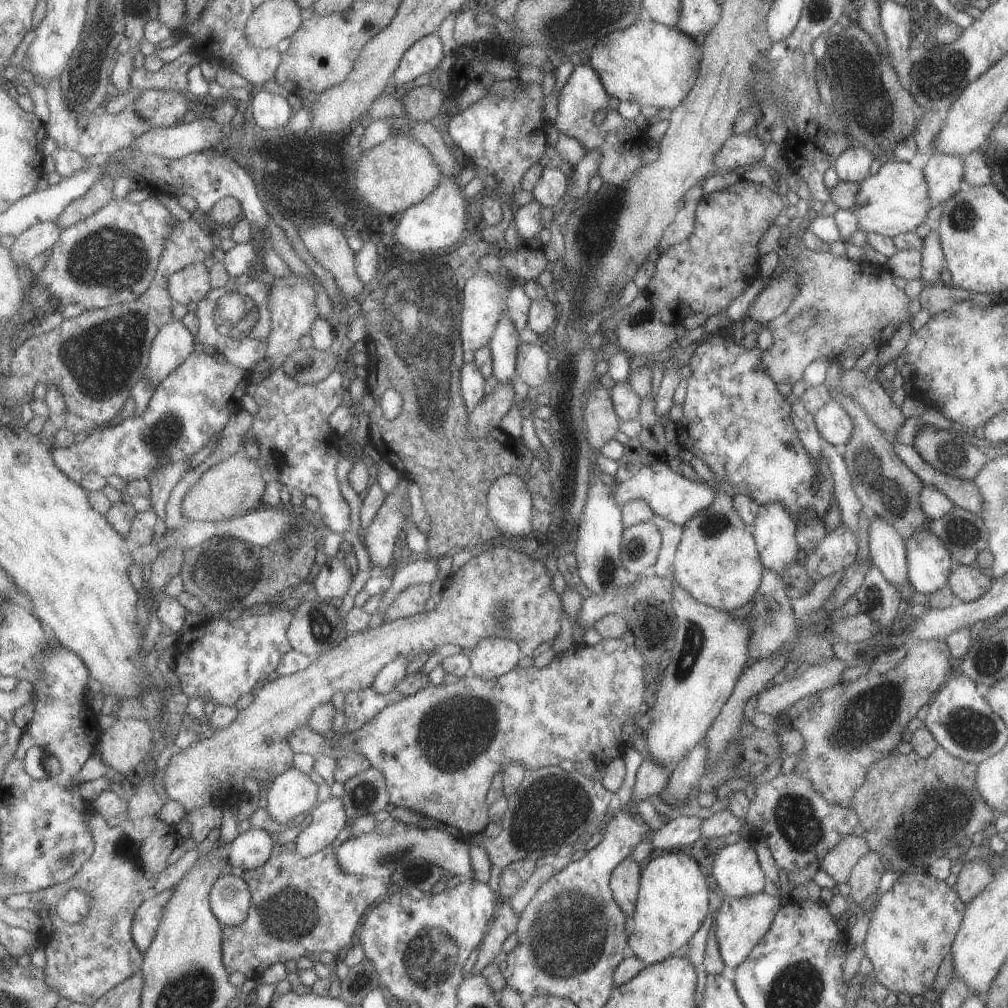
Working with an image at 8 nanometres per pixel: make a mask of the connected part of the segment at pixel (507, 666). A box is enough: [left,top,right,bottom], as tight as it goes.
[471,638,523,680]

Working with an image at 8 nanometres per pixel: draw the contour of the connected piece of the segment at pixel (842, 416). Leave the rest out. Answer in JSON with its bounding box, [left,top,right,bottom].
[813,398,853,448]

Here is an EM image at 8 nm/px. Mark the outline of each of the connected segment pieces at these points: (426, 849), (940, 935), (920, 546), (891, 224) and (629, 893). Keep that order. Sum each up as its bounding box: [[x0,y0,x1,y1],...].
[[337,828,475,880],[847,748,999,996],[905,528,953,594],[849,162,931,240],[611,856,641,918]]

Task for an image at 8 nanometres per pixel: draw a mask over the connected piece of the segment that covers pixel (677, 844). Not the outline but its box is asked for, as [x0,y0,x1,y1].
[651,812,705,854]

